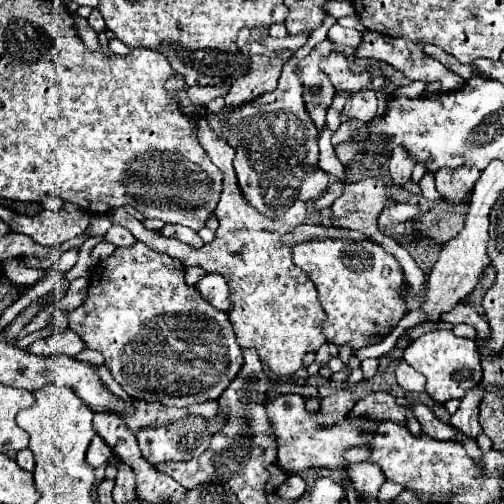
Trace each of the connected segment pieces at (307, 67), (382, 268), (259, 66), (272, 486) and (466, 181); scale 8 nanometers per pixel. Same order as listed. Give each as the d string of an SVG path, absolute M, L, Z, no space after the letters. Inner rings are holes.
M328 39L318 43L314 51L298 63L298 69L296 69L298 77L304 81L306 109L314 119L314 123L318 125L318 131L322 131L322 125L326 123L326 111L336 93L330 83L330 77L320 67L320 61L326 59L326 55L330 55L332 49L334 49L334 43Z
M330 237L310 239L304 243L298 243L292 249L292 259L300 269L304 269L310 275L310 279L318 291L318 301L322 303L322 307L328 315L328 319L324 323L324 335L334 345L348 343L354 349L366 347L370 335L388 335L398 325L404 311L408 309L406 301L400 299L400 287L404 287L402 267L398 265L398 261L392 255L382 251L382 247L376 245L374 241L330 239Z
M250 43L248 53L250 53L250 71L232 81L232 87L226 95L228 107L238 107L246 101L252 101L258 95L274 91L282 67L292 55L290 49L268 51L264 43Z
M272 465L268 471L270 471L270 481L266 483L266 491L268 491L268 493L274 493L274 491L286 481L288 473L282 471L278 465Z
M444 167L442 171L434 173L434 177L438 193L448 201L460 203L472 191L474 183L480 177L480 171L476 167L458 167L454 171Z

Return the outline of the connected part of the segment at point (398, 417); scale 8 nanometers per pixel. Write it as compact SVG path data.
M374 391L360 399L354 409L350 411L354 417L368 417L372 421L394 421L404 425L406 421L406 407L396 403L396 397L390 395L388 391Z

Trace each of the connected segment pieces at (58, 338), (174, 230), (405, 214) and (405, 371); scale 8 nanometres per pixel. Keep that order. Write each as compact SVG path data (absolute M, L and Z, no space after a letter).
M64 329L62 333L34 341L28 349L36 355L72 355L74 357L86 349L86 343L82 343L82 339L74 331Z
M164 225L160 229L160 233L164 237L174 237L174 239L178 239L182 243L192 245L192 247L202 247L204 245L202 239L200 239L200 235L196 231L192 231L192 229L188 229L188 227L184 227L184 225Z
M392 203L390 207L386 207L380 217L378 217L378 225L398 225L402 221L408 221L412 217L418 215L418 207L416 205L406 205L406 203Z
M404 359L400 361L400 365L396 369L396 377L398 377L398 385L404 391L410 391L410 393L422 393L424 391L424 377L414 367L410 367Z

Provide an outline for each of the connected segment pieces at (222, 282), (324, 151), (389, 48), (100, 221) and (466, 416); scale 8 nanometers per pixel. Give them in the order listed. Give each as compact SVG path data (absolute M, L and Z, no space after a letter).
M218 273L202 275L200 281L196 283L196 289L216 309L220 309L224 313L230 309L230 291L228 291L226 279L222 279L222 275L218 275Z
M325 126L318 140L319 167L327 173L333 174L340 181L346 181L346 183L348 183L348 181L345 180L345 167L338 160L334 148L332 146L332 136L333 132L328 130L328 127Z
M362 31L362 43L354 49L354 57L372 57L372 59L378 59L378 61L384 61L384 63L390 63L394 69L402 71L408 79L412 81L424 81L424 83L432 83L432 81L438 81L440 83L440 91L442 93L450 93L450 91L458 91L458 87L464 85L464 79L450 71L446 65L438 63L436 59L430 59L424 55L424 51L414 43L414 41L408 41L408 39L396 39L396 37L388 37L388 35L382 35L378 31Z
M92 215L88 229L90 229L90 235L104 235L110 227L112 223L104 215Z
M482 381L476 383L474 389L466 391L466 395L460 400L460 406L451 416L450 423L464 435L475 439L478 433L482 433L482 427L478 420L479 405L482 401Z

